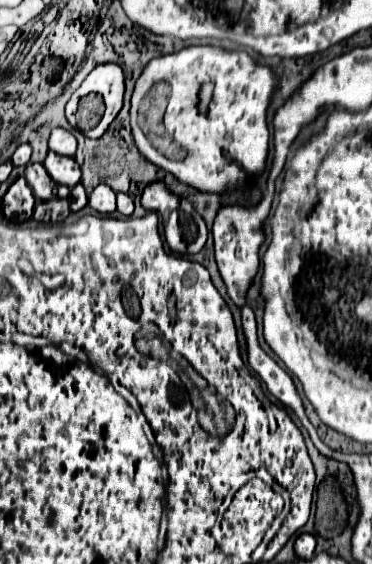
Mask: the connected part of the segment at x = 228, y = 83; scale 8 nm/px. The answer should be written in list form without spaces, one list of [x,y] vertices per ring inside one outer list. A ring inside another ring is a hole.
[[[185,46],[179,52],[157,56],[143,68],[131,98],[131,130],[135,146],[141,156],[145,156],[145,160],[173,174],[181,184],[187,184],[199,192],[247,192],[245,176],[263,174],[267,166],[271,144],[267,110],[275,90],[279,90],[279,84],[281,76],[275,74],[269,66],[257,64],[257,60],[251,58],[245,50],[225,50],[221,46]],[[159,80],[167,80],[171,84],[171,98],[167,104],[167,114],[163,116],[163,124],[165,130],[169,130],[173,138],[189,152],[181,162],[173,162],[161,156],[137,124],[139,100]],[[203,82],[213,84],[213,96],[207,112],[197,110],[197,94]]]

